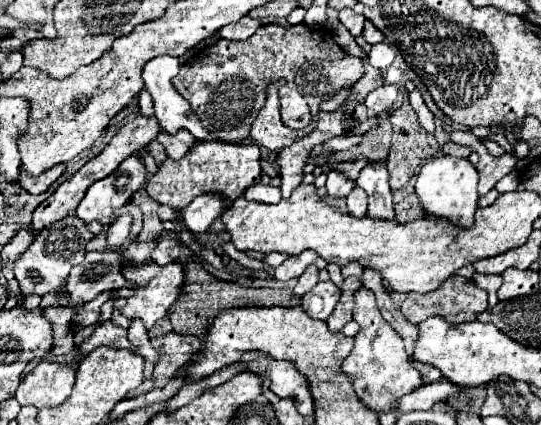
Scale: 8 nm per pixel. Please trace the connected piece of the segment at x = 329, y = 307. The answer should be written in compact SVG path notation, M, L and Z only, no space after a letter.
M324 281L302 297L304 303L302 307L312 319L326 321L332 315L338 299L340 299L340 287L336 287L332 281Z

